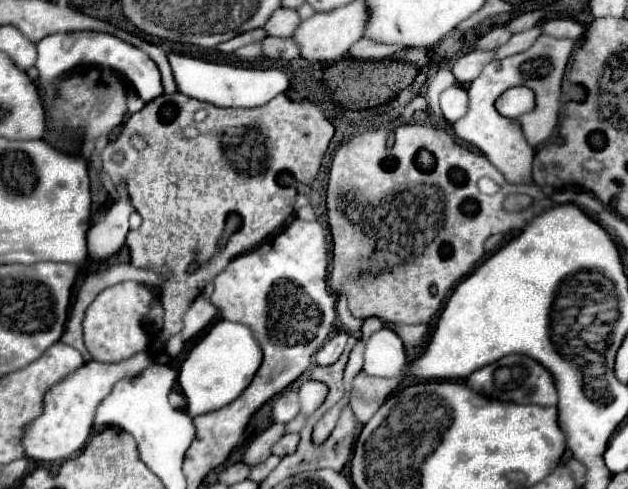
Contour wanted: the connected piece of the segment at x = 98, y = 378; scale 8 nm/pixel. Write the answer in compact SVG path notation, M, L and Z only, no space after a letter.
M139 352L117 364L87 362L87 364L83 364L83 368L79 368L77 372L67 376L67 380L55 384L45 396L43 416L33 420L25 430L23 446L25 446L27 458L41 460L41 462L55 462L55 460L65 460L65 458L73 456L77 450L81 450L81 446L89 438L97 404L111 392L111 388L117 380L139 374L151 362L153 362L153 358L147 356L145 352Z

